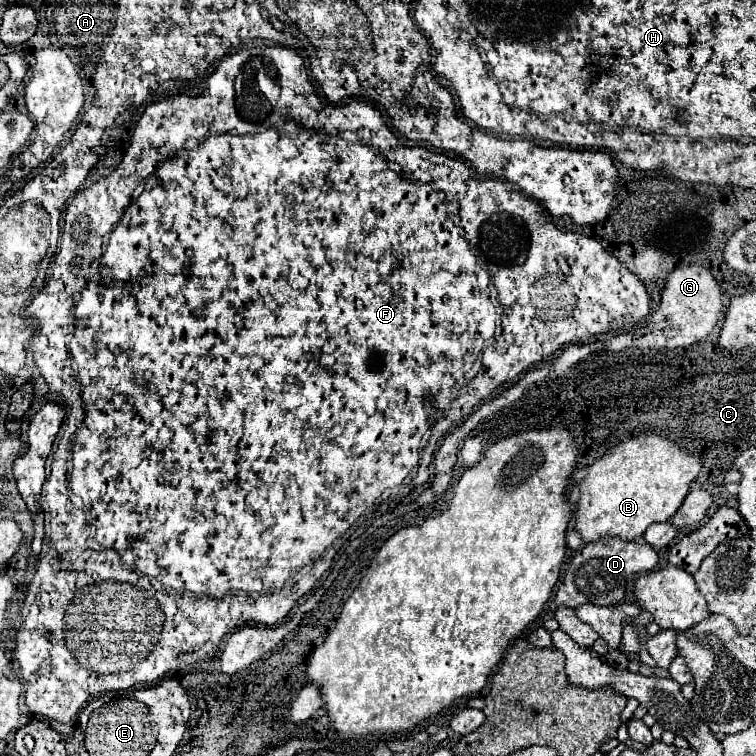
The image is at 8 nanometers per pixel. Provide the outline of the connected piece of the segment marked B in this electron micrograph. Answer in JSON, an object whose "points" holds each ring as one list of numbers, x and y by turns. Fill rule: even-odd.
{"points":[[657,434,629,438,607,450,589,466,587,476,579,486,581,494,575,528,585,542,595,542,605,536,637,540,647,526,667,522,679,510,699,470,701,460,669,438]]}

